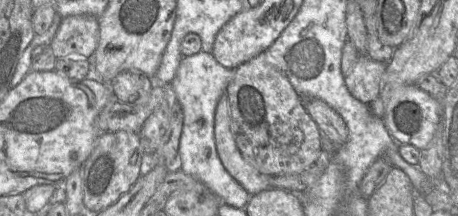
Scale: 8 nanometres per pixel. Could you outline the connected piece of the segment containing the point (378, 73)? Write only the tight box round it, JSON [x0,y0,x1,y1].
[345,54,386,104]

